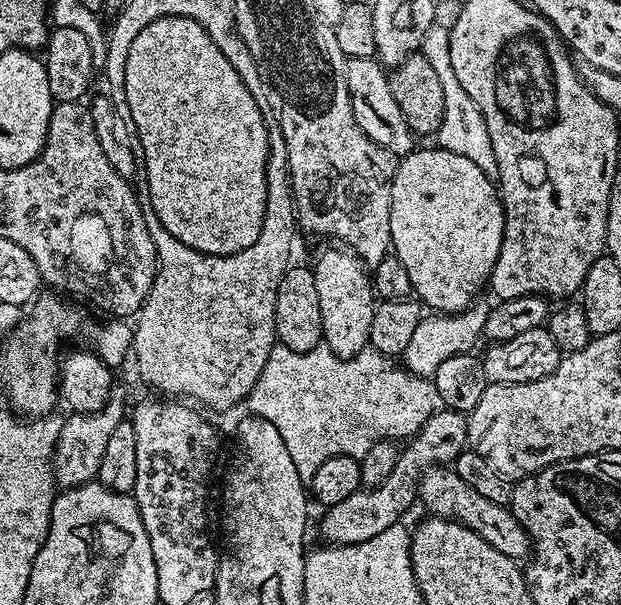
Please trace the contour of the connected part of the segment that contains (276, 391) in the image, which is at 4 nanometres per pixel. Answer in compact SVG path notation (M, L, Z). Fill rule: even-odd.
M275 343L262 371L262 378L254 383L254 388L248 397L249 404L249 411L253 415L262 416L263 419L274 424L276 430L280 430L284 438L284 446L288 446L288 454L292 454L292 462L296 462L296 470L304 482L312 478L320 462L333 456L353 456L356 450L365 450L370 447L372 436L362 428L353 428L352 425L346 424L345 416L349 412L359 416L366 424L378 420L382 428L418 430L426 420L432 418L435 412L443 407L433 379L410 375L401 363L395 362L389 356L381 356L375 348L367 346L350 360L341 360L334 355L334 351L325 346L319 346L307 352L293 352L280 343Z

